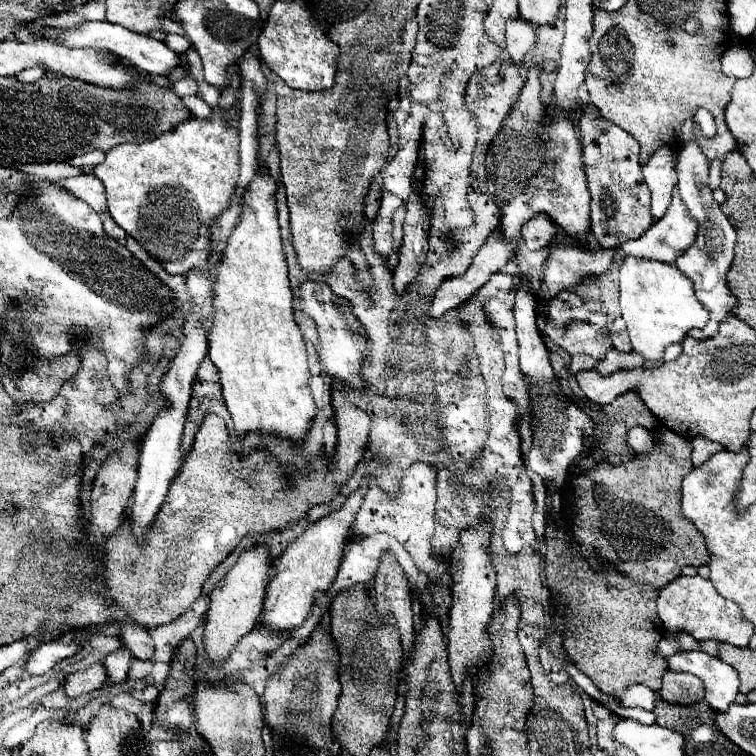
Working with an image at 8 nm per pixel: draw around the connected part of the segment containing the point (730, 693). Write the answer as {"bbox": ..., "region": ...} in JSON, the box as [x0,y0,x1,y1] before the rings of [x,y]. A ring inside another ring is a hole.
{"bbox":[667,650,739,712],"region":[[[691,650],[689,654],[677,652],[667,664],[671,670],[691,672],[703,680],[705,700],[713,710],[725,712],[739,694],[739,674],[735,674],[735,668],[701,650]]]}

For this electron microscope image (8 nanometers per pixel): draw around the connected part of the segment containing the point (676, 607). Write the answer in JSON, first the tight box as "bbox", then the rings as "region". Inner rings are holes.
{"bbox":[657,576,755,646],"region":[[[679,576],[671,584],[659,590],[657,598],[657,610],[659,618],[663,620],[663,626],[667,632],[675,634],[675,630],[687,630],[695,640],[721,640],[729,642],[733,646],[747,646],[751,634],[755,632],[751,622],[743,620],[739,614],[739,606],[731,600],[725,600],[719,596],[715,586],[711,586],[711,580],[695,576]]]}

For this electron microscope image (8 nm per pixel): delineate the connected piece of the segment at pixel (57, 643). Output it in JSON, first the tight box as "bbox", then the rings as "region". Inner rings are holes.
{"bbox":[23,640,79,676],"region":[[[47,640],[43,646],[39,646],[37,650],[31,652],[31,658],[23,664],[23,670],[29,676],[37,676],[37,674],[45,674],[49,672],[59,660],[73,656],[79,650],[79,642],[71,640],[71,642],[63,642],[63,640]]]}

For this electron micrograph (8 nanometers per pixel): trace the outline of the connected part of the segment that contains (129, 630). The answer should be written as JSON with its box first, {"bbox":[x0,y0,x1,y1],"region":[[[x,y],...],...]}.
{"bbox":[119,622,155,660],"region":[[[119,622],[119,634],[121,634],[123,642],[131,648],[135,658],[139,658],[139,660],[153,658],[153,652],[155,652],[153,642],[143,626],[133,624],[133,622]]]}

